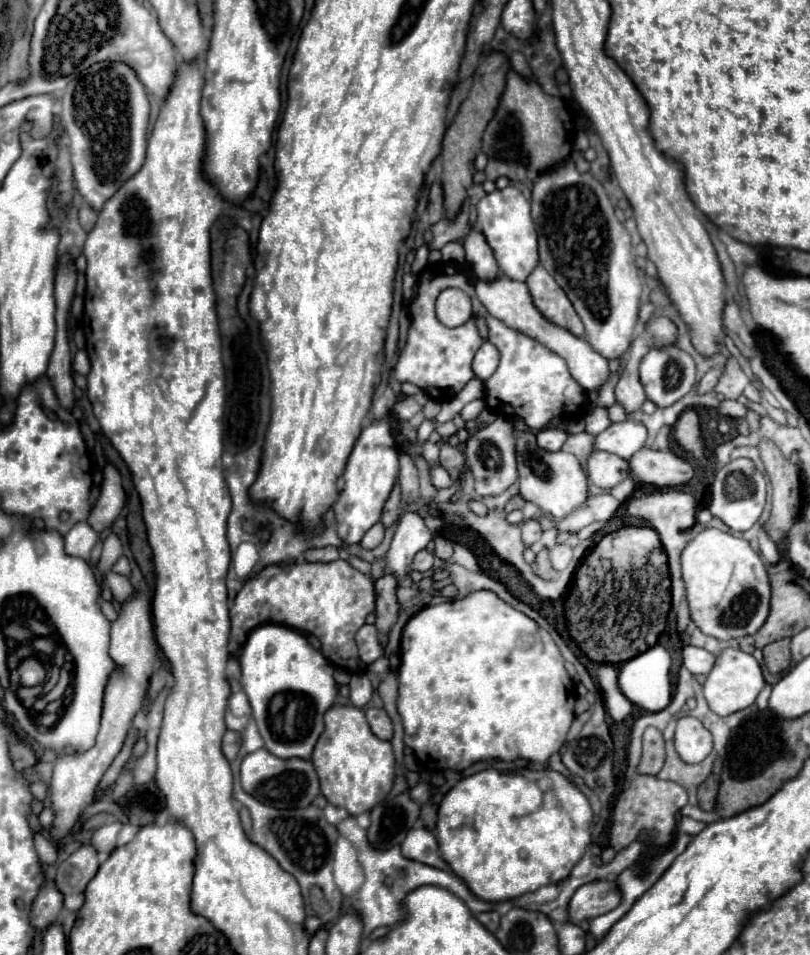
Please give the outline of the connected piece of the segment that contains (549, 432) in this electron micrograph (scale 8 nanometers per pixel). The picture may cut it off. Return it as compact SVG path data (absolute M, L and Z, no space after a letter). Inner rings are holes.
M547 427L547 429L541 429L537 433L537 443L541 449L547 449L547 451L559 451L561 445L565 443L567 439L567 433L563 429L557 429L557 427Z

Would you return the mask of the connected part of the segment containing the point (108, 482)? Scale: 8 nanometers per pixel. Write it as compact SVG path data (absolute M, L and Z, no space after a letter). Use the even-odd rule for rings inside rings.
M111 463L103 469L103 483L101 483L101 497L97 501L97 505L93 507L87 523L101 533L103 529L107 529L117 515L123 509L123 501L125 501L125 491L121 485L121 475L117 471L117 467L113 467Z

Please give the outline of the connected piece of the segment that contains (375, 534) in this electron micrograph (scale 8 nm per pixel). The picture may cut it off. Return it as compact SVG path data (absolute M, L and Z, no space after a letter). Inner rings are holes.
M377 523L377 527L371 527L371 529L365 533L361 547L363 547L363 549L373 549L373 547L377 547L377 545L383 541L383 533L385 533L383 523Z

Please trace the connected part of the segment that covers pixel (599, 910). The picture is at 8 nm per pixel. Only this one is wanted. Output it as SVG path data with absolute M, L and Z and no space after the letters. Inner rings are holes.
M601 879L581 885L569 903L569 921L579 925L581 921L599 917L615 909L619 901L621 901L621 893L619 889L615 889L615 881Z

